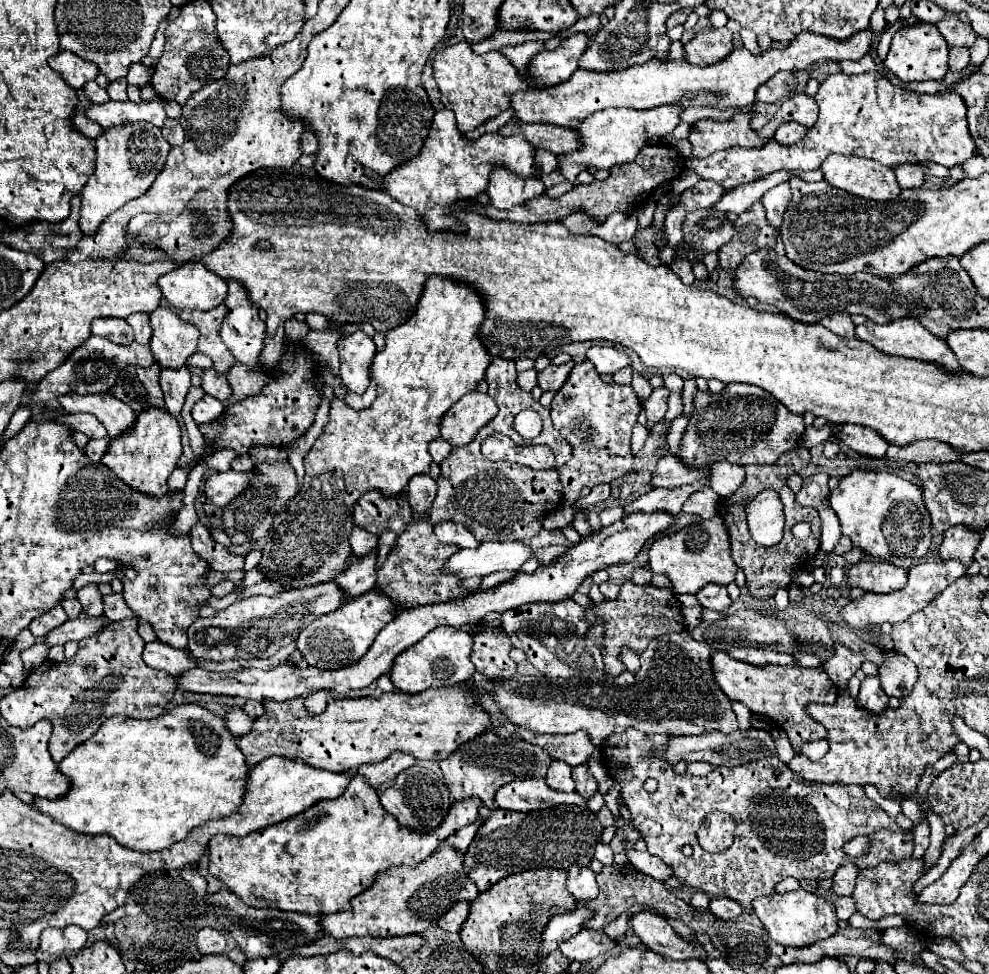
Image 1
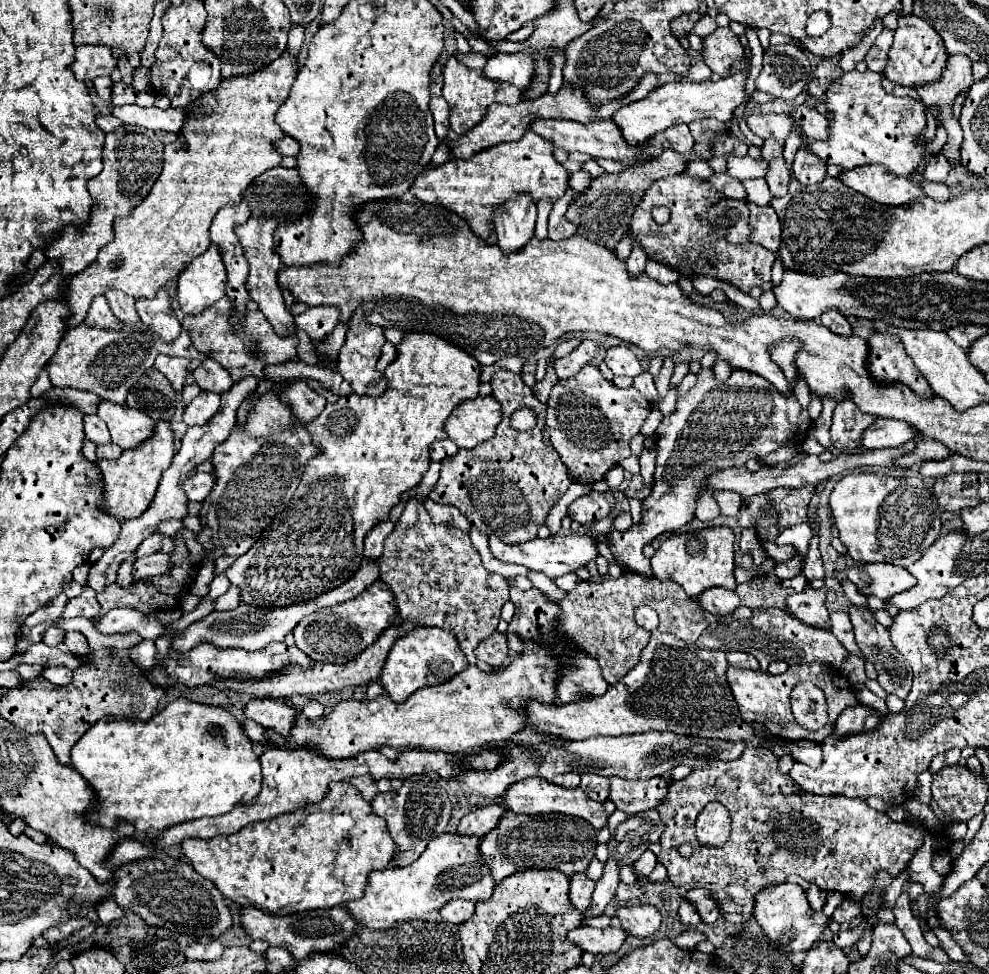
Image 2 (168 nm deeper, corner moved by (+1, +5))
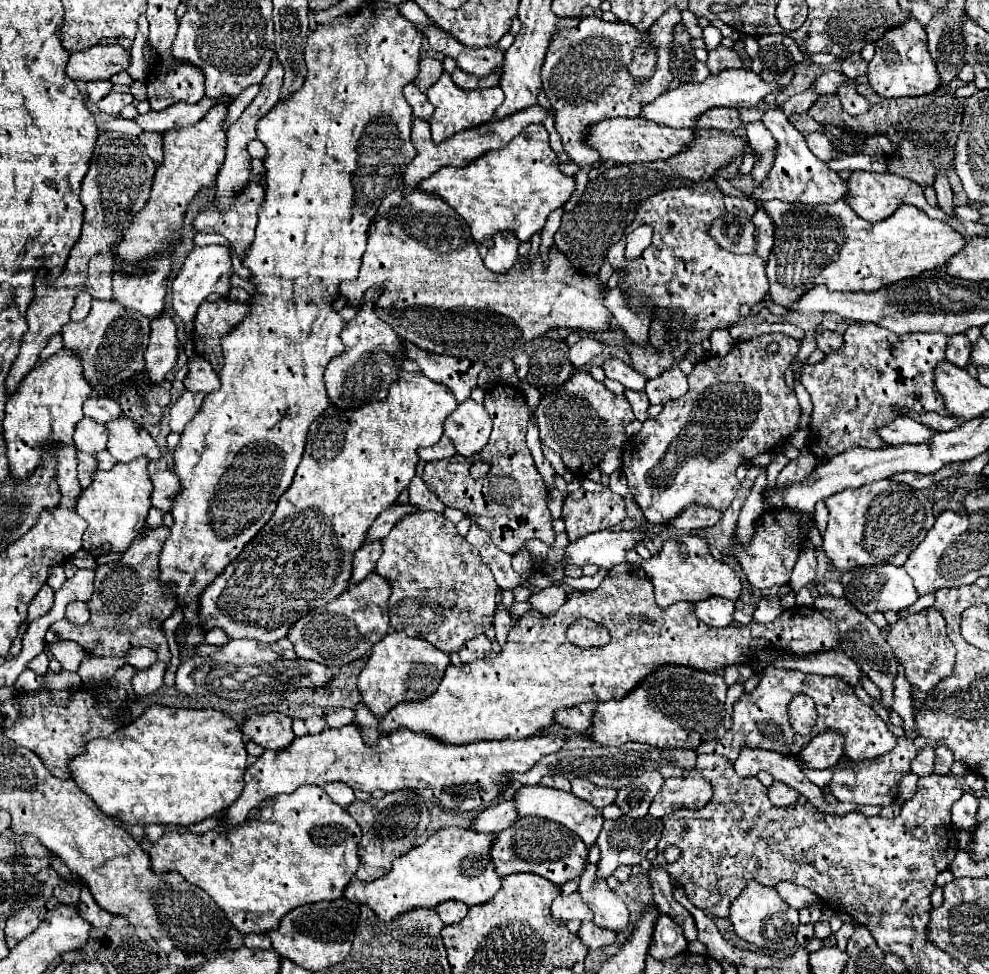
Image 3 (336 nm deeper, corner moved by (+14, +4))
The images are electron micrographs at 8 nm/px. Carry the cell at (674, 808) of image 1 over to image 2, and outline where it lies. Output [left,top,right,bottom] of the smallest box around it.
[655,747,925,923]

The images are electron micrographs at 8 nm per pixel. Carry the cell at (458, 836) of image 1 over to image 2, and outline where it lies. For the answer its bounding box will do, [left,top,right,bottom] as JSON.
[457,805,507,837]

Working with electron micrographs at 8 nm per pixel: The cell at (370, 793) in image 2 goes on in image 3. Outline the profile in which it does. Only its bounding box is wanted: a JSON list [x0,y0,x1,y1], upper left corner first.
[322,782,354,808]

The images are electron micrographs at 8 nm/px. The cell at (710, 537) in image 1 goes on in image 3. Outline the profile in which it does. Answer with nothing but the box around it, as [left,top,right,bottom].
[642,534,742,608]

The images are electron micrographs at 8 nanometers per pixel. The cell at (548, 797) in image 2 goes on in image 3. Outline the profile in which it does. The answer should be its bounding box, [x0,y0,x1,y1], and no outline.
[514,786,604,846]

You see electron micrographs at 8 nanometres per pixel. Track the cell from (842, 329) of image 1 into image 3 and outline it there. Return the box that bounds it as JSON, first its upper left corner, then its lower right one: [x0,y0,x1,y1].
[816,330,844,354]

